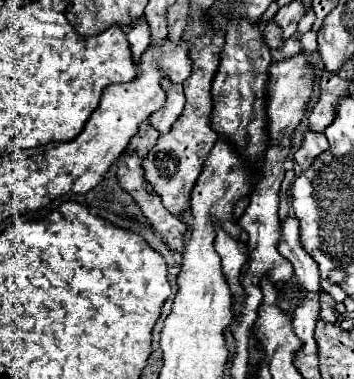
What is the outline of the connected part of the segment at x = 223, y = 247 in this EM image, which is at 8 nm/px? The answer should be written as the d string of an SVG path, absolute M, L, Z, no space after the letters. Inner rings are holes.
M217 228L217 238L215 238L215 250L221 256L221 268L229 280L233 298L237 302L243 300L243 288L239 284L239 274L241 274L241 266L247 262L247 254L245 254L245 244L233 240L229 234L225 234L221 228Z

